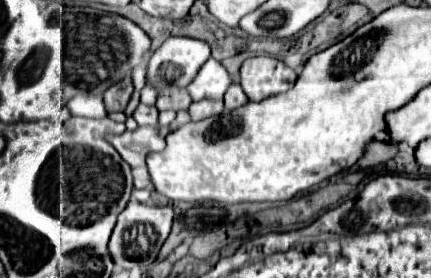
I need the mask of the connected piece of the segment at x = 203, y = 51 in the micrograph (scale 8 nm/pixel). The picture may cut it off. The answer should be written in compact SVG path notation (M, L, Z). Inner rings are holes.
M169 37L149 59L147 65L147 83L153 85L155 89L165 89L165 87L187 87L203 63L211 57L209 45L201 39L191 39L191 37Z

